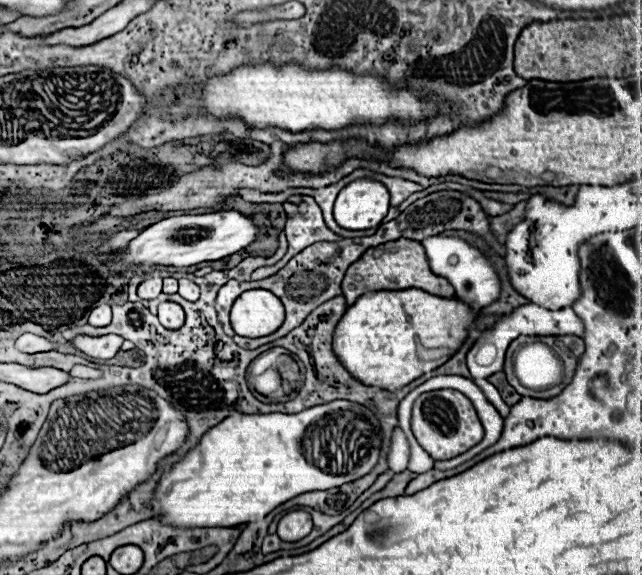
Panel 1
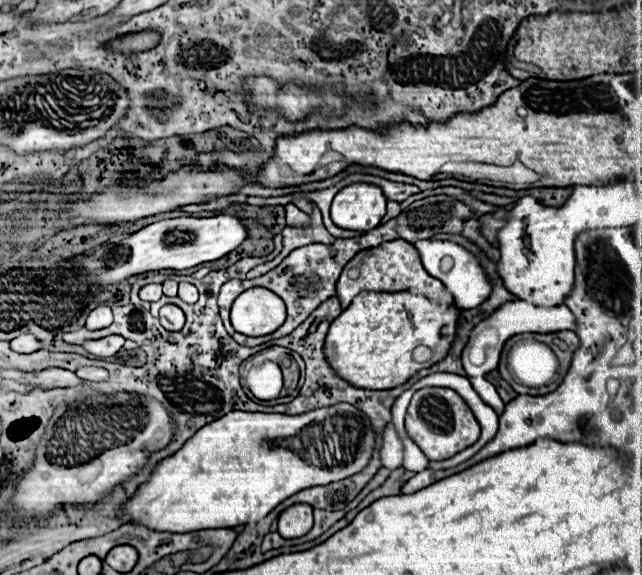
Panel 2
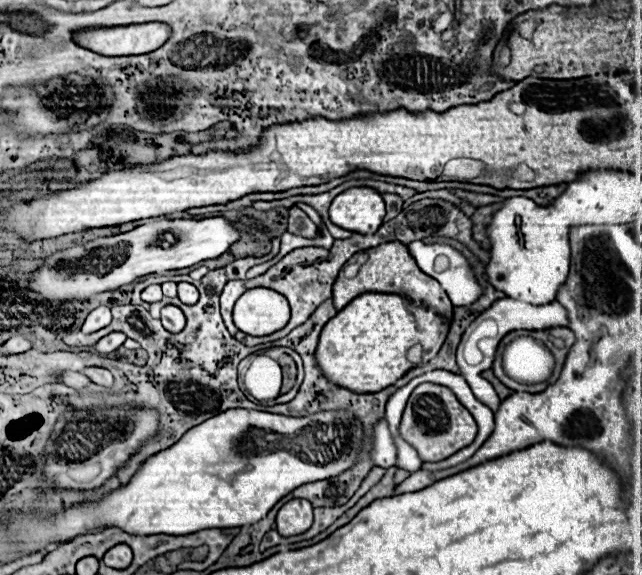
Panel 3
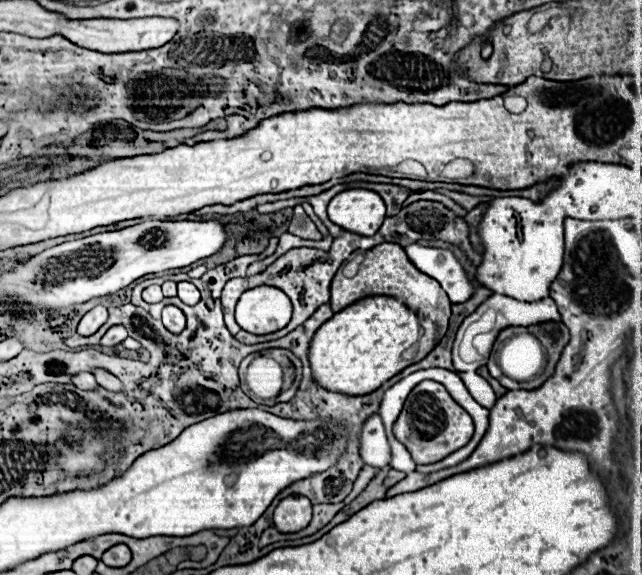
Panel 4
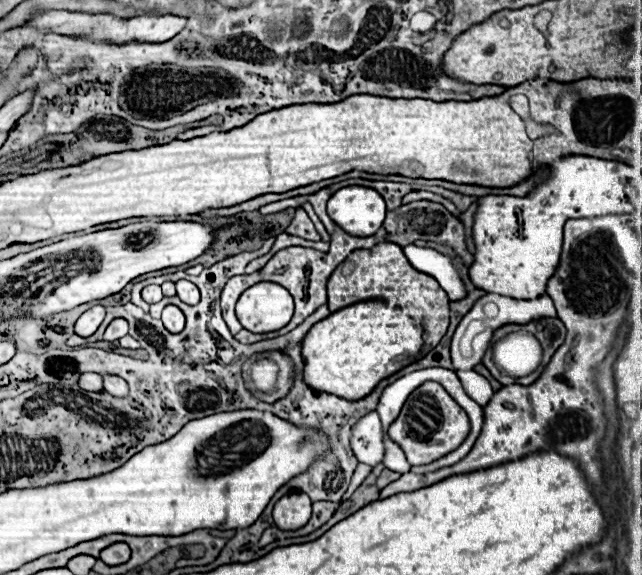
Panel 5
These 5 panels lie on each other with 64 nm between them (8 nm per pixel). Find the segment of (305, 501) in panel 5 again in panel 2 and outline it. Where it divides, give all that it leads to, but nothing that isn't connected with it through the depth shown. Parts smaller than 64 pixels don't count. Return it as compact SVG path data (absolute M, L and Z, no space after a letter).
M294 504L278 518L278 534L282 538L300 538L312 528L312 506Z

